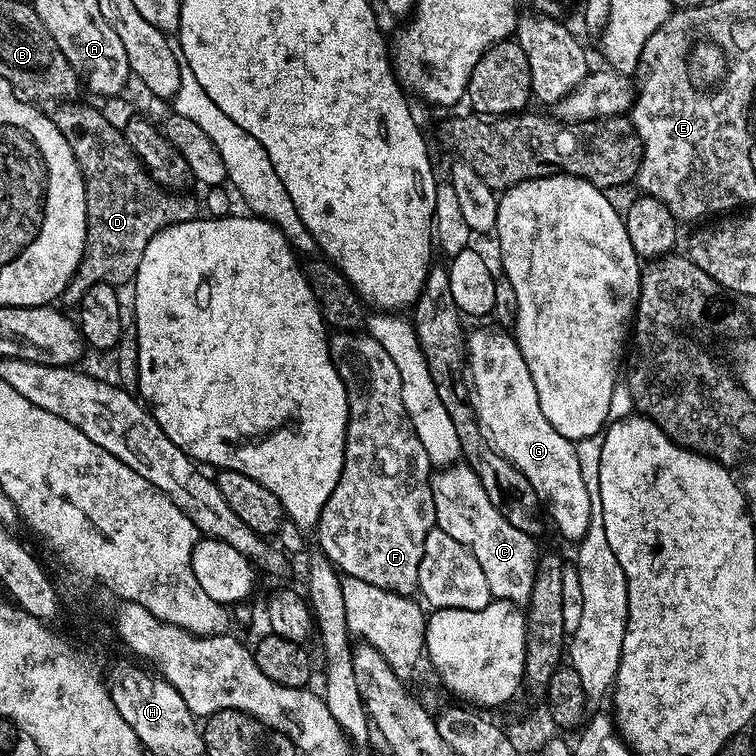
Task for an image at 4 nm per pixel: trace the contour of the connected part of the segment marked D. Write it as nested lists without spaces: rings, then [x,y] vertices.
[[[60,102],[50,112],[54,126],[58,126],[78,162],[86,194],[84,257],[62,297],[63,303],[72,306],[79,305],[82,294],[95,284],[121,286],[127,280],[135,281],[150,238],[164,228],[197,219],[202,212],[194,197],[160,188],[134,150],[130,150],[123,131],[117,125],[115,128],[98,109],[80,103]]]

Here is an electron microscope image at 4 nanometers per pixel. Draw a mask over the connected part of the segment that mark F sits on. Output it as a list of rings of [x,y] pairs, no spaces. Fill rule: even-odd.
[[[339,330],[331,333],[328,341],[328,349],[332,355],[332,361],[338,372],[338,378],[346,388],[348,395],[348,433],[344,439],[344,456],[342,474],[339,476],[338,485],[335,486],[334,492],[330,494],[326,504],[323,506],[322,514],[319,516],[319,522],[316,527],[318,534],[317,547],[324,553],[332,564],[343,574],[348,574],[359,580],[364,580],[368,584],[386,589],[388,592],[394,592],[403,596],[413,595],[417,590],[418,565],[422,560],[422,551],[425,546],[426,535],[436,525],[436,507],[434,506],[431,474],[434,466],[429,462],[429,455],[426,454],[426,448],[423,446],[421,439],[416,436],[411,422],[406,414],[406,406],[402,402],[402,380],[398,378],[398,366],[390,359],[390,354],[378,346],[378,342],[373,336],[365,334],[363,331],[342,332]]]

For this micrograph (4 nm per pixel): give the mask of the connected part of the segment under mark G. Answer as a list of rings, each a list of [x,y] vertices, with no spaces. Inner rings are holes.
[[[499,326],[492,328],[476,328],[466,336],[466,376],[470,381],[470,403],[476,412],[476,420],[484,431],[487,443],[494,451],[505,456],[512,465],[534,486],[541,505],[552,515],[556,528],[568,540],[579,542],[588,534],[592,507],[590,493],[586,491],[586,482],[582,482],[582,466],[578,466],[578,454],[573,441],[566,439],[542,414],[542,406],[538,406],[538,390],[534,390],[534,378],[530,378],[530,370],[526,366],[526,358],[516,345],[516,337],[511,331]]]

